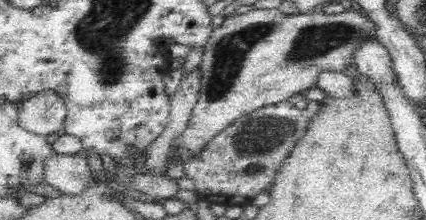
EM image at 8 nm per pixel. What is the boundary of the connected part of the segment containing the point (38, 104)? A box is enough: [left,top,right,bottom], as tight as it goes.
[18,89,66,135]

